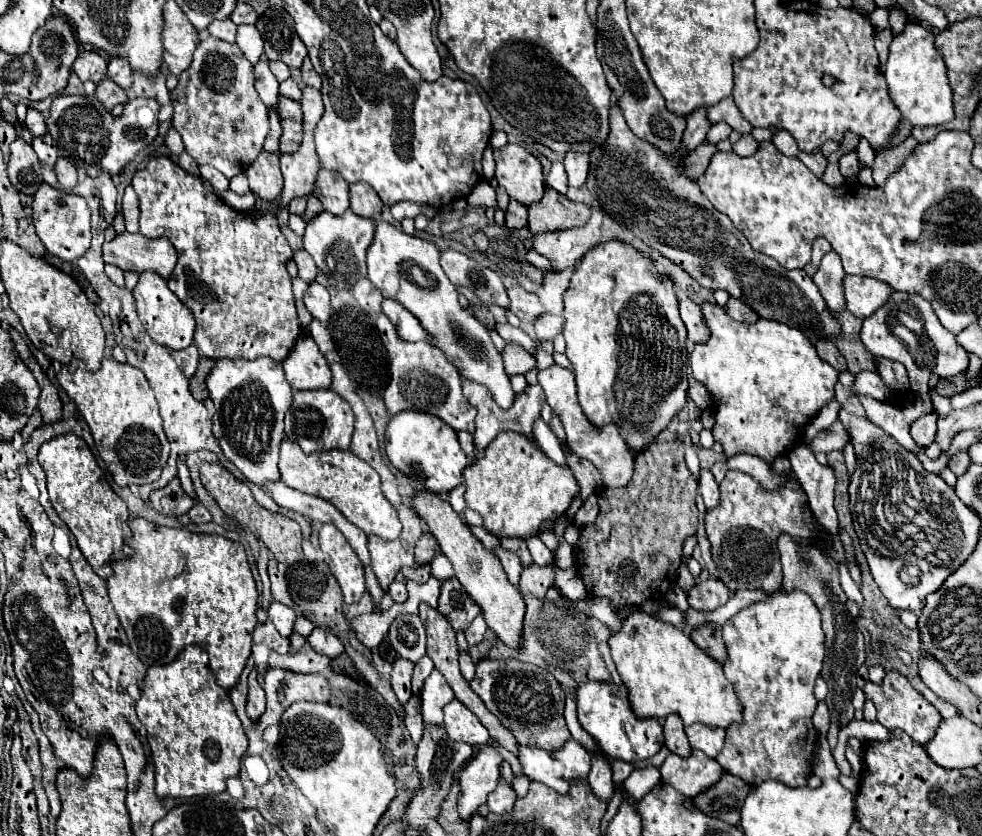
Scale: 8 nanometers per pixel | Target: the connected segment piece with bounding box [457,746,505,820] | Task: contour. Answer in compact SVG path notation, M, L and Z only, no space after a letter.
M479 746L469 760L469 766L463 768L457 804L457 812L463 820L469 820L477 812L477 806L485 804L487 796L499 784L499 766L503 760L505 758L493 746Z

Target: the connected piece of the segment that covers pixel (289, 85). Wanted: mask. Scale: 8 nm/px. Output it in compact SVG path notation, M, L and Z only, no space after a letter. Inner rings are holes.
M289 78L289 80L285 80L285 82L281 82L281 94L283 96L287 96L287 98L291 98L291 100L301 100L301 90L299 90L299 86Z

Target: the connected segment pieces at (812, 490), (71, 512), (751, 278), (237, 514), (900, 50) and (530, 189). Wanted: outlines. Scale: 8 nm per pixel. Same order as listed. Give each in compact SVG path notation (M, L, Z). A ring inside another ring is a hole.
M806 445L795 447L788 453L791 472L795 480L803 486L807 494L807 502L817 522L829 532L839 532L837 512L833 508L833 488L835 488L835 472L829 466L817 462L814 454Z
M63 434L45 442L39 448L39 464L47 474L47 490L55 512L75 536L77 546L83 550L91 568L101 578L109 578L109 574L113 574L111 562L127 558L123 552L125 538L131 538L127 504L111 490L93 452L75 434Z
M613 104L609 112L609 138L589 152L587 188L617 224L687 270L701 286L709 290L723 288L733 298L743 300L759 318L799 328L811 342L841 336L839 322L803 270L785 270L775 258L755 252L733 222L713 210L689 176L679 172L653 144L633 136L619 106Z
M203 464L201 482L229 518L235 518L239 524L247 526L257 538L261 538L261 542L273 552L277 562L291 566L291 564L303 560L303 550L301 550L303 534L301 534L301 528L297 522L293 522L291 518L287 518L283 514L273 514L273 512L267 512L265 508L259 508L257 502L253 502L251 490L241 480L237 480L229 470L225 470L221 464Z
M907 22L903 32L897 34L889 46L889 60L883 72L893 104L913 126L939 126L953 120L953 96L947 80L947 68L933 46L933 38L931 30L917 22Z
M507 144L495 150L495 178L503 186L509 198L529 206L539 202L545 194L545 176L541 162L529 154L523 146Z

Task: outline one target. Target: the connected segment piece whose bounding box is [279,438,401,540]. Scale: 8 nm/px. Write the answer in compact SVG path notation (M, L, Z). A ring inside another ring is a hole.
M285 438L281 440L279 472L281 480L287 486L331 502L349 522L353 522L365 534L375 534L385 540L395 540L401 534L401 522L397 518L397 512L393 510L393 506L389 506L389 502L381 494L379 474L365 460L357 458L353 452L329 450L329 452L303 454L297 442Z

